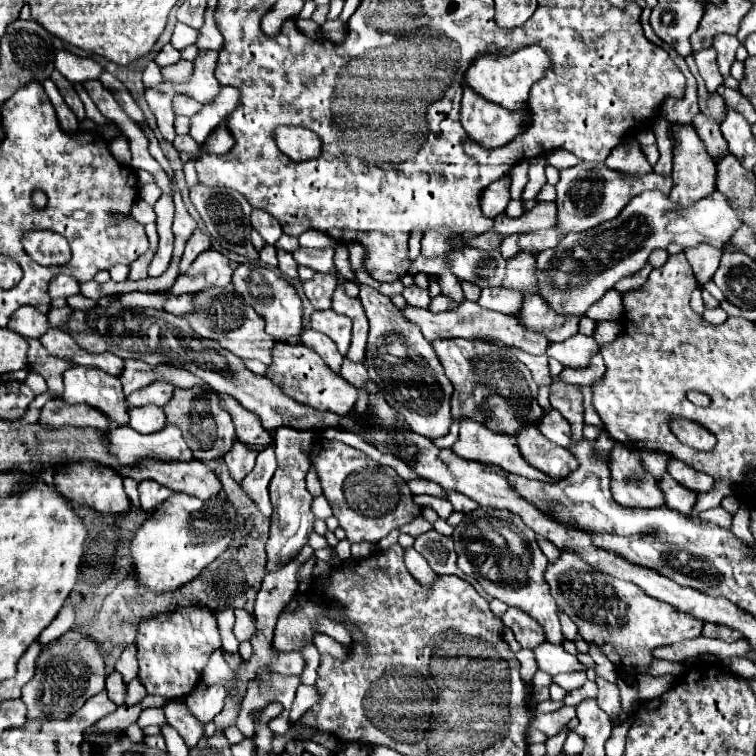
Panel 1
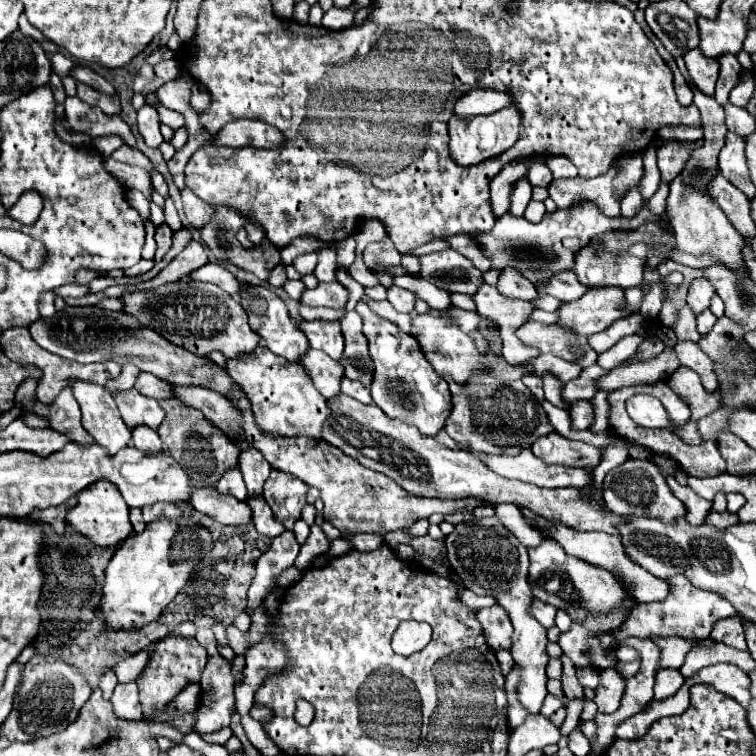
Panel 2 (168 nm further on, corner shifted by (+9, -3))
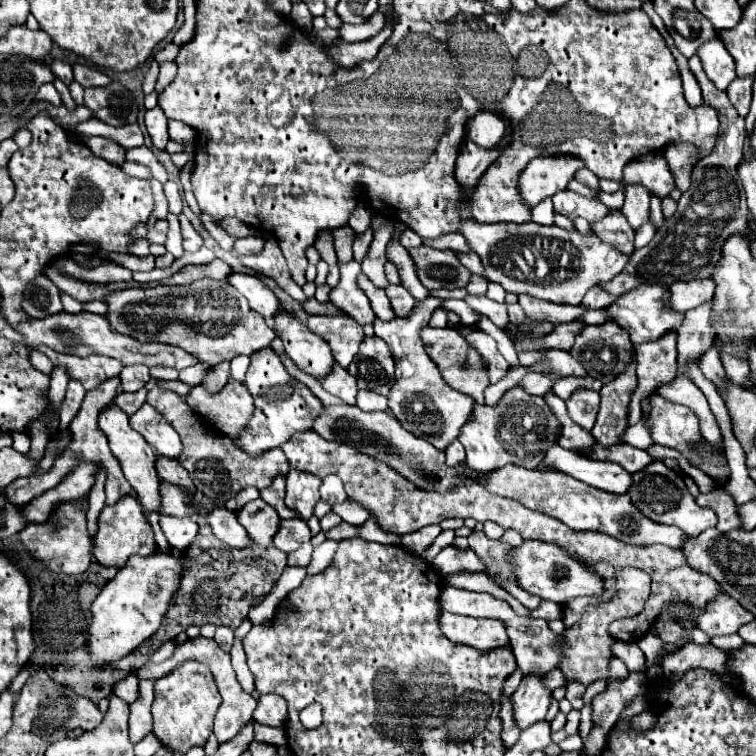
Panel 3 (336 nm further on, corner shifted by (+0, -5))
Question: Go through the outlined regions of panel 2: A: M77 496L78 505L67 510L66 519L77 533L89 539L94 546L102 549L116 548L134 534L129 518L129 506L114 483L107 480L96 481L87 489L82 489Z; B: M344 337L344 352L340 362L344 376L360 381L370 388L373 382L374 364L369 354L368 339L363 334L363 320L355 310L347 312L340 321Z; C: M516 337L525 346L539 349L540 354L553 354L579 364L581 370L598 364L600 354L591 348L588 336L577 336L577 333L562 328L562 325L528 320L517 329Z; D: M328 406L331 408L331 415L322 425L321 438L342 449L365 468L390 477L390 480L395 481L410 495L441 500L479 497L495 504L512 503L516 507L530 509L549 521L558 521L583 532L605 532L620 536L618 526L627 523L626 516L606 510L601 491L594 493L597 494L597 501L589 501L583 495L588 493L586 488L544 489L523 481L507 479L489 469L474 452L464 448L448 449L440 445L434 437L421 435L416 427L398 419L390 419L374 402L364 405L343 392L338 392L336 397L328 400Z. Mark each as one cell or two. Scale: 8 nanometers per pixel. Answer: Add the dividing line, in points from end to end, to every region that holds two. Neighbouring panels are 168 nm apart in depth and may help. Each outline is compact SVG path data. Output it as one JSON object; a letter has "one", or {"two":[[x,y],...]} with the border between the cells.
{"A":"one","B":"one","C":"one","D":"one"}

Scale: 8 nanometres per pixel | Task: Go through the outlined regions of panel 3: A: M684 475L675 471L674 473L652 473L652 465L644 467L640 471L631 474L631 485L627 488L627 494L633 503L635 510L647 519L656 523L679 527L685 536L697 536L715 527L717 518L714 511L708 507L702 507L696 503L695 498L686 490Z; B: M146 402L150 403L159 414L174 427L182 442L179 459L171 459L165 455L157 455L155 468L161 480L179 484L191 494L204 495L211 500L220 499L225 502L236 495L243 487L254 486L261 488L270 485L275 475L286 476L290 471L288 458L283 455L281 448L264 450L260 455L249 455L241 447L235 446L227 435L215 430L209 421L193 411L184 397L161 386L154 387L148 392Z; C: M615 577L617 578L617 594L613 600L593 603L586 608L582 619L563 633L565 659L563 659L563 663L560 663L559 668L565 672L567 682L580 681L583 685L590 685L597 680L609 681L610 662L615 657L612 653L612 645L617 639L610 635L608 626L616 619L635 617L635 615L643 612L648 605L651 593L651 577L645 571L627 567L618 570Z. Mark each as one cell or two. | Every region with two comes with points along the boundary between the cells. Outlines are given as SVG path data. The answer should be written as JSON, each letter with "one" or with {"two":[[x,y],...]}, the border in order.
{"A":"one","B":{"two":[[179,459],[181,466],[191,478],[196,492]]},"C":"one"}

